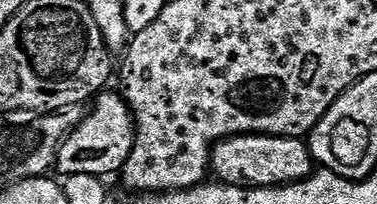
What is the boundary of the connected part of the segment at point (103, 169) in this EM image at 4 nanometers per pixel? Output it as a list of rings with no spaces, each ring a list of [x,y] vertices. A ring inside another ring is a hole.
[[[103,91],[93,98],[89,106],[90,113],[88,109],[82,122],[62,140],[62,145],[58,149],[56,169],[57,172],[62,172],[63,178],[72,175],[96,175],[103,179],[109,178],[109,173],[117,174],[122,170],[128,155],[132,153],[134,117],[121,92],[110,92]]]

